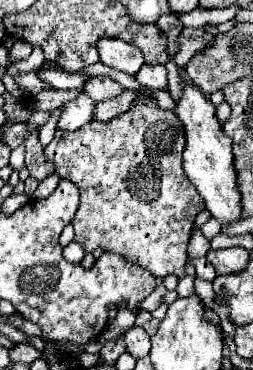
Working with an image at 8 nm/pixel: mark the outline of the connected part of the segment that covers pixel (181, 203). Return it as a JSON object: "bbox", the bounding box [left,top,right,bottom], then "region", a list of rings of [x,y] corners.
{"bbox":[45,94,205,298],"region":[[[141,94],[133,100],[131,108],[109,122],[91,120],[79,130],[57,130],[51,144],[45,148],[45,156],[53,160],[55,174],[71,180],[79,192],[81,202],[77,216],[73,218],[75,240],[83,250],[93,252],[97,246],[105,246],[111,252],[125,256],[127,260],[143,266],[153,276],[179,276],[176,292],[184,298],[195,294],[195,278],[185,274],[187,242],[193,230],[195,216],[205,208],[195,186],[187,180],[181,168],[181,152],[185,148],[183,124],[171,110],[161,110],[151,96]]]}

